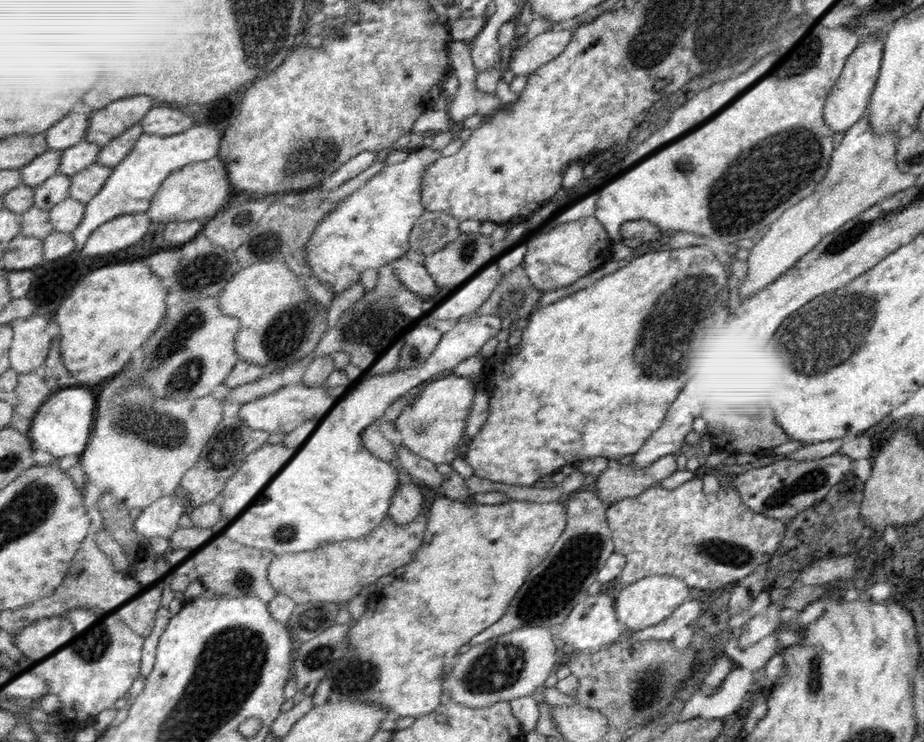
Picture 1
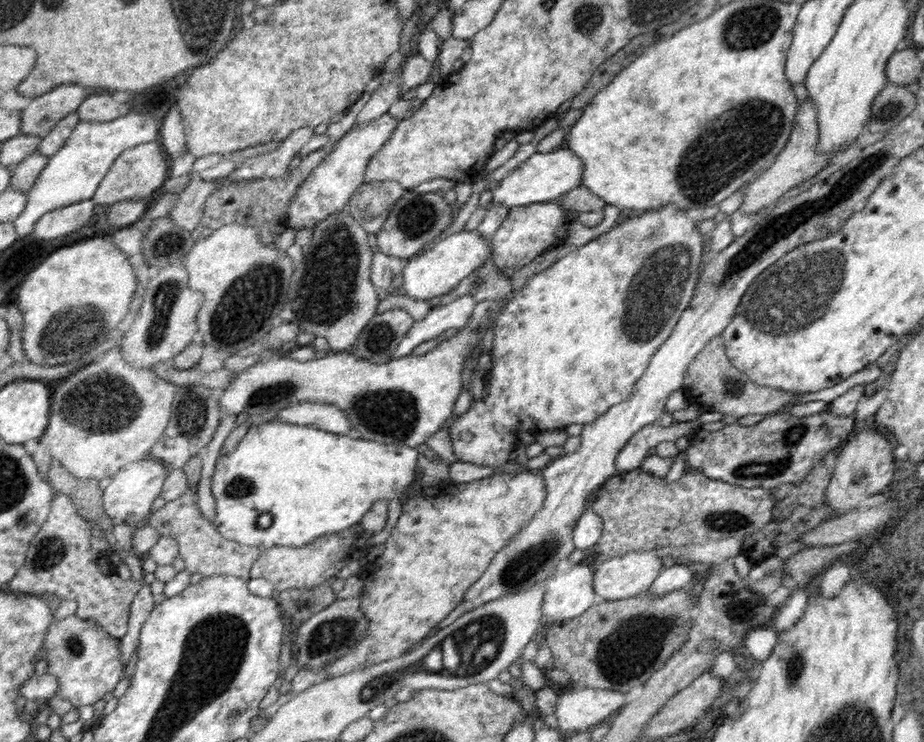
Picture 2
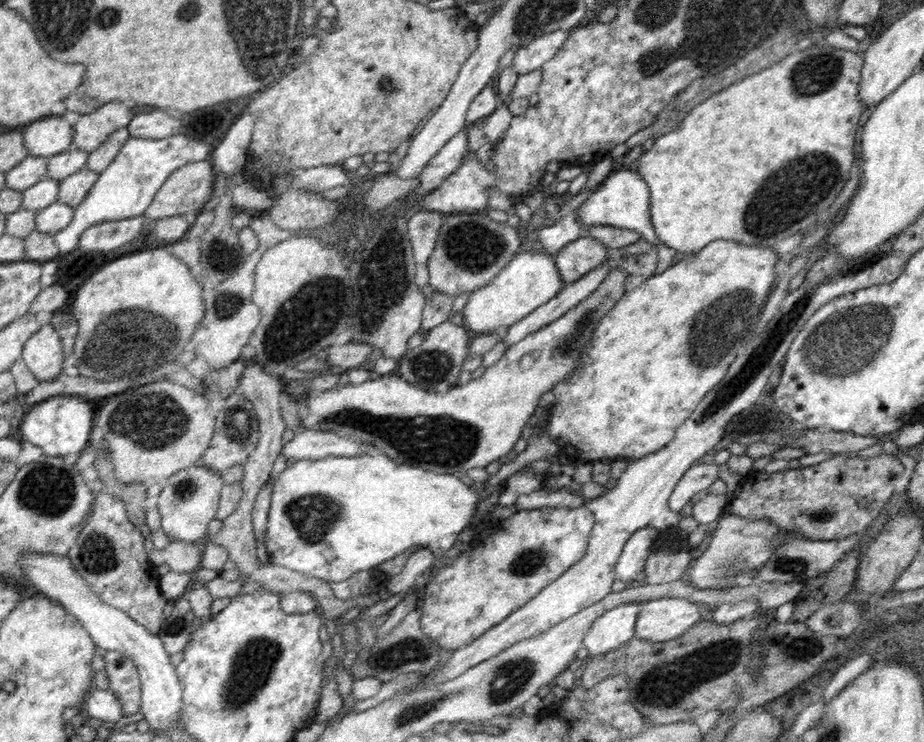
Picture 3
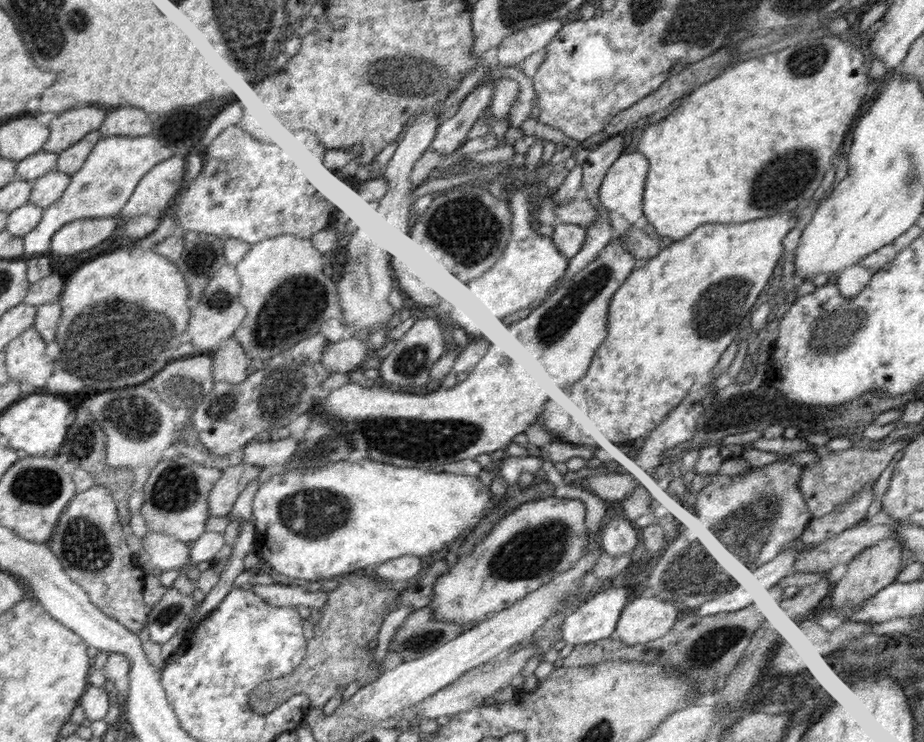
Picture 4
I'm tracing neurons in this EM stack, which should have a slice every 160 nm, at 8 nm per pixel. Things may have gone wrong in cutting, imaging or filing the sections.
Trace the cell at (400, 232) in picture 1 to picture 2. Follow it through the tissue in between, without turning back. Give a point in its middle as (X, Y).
(328, 188)

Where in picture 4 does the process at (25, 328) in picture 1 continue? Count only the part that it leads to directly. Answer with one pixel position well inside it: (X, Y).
(26, 362)

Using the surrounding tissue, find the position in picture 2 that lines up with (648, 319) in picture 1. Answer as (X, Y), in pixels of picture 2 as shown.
(612, 292)

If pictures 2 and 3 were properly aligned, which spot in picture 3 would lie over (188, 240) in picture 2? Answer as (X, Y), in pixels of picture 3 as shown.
(244, 261)

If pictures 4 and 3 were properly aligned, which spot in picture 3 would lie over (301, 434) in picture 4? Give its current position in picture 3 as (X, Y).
(319, 434)

